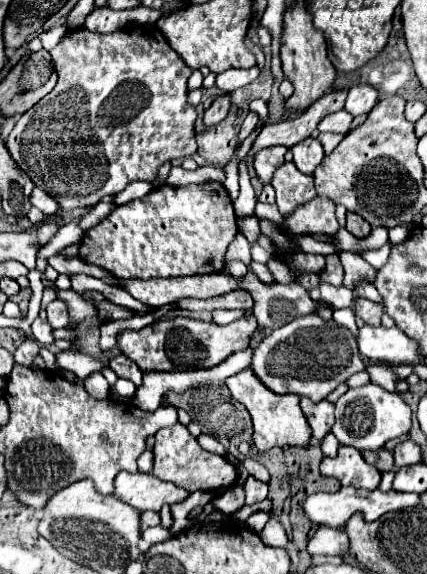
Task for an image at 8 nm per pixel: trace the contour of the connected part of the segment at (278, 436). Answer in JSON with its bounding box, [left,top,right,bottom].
[226,368,312,452]

